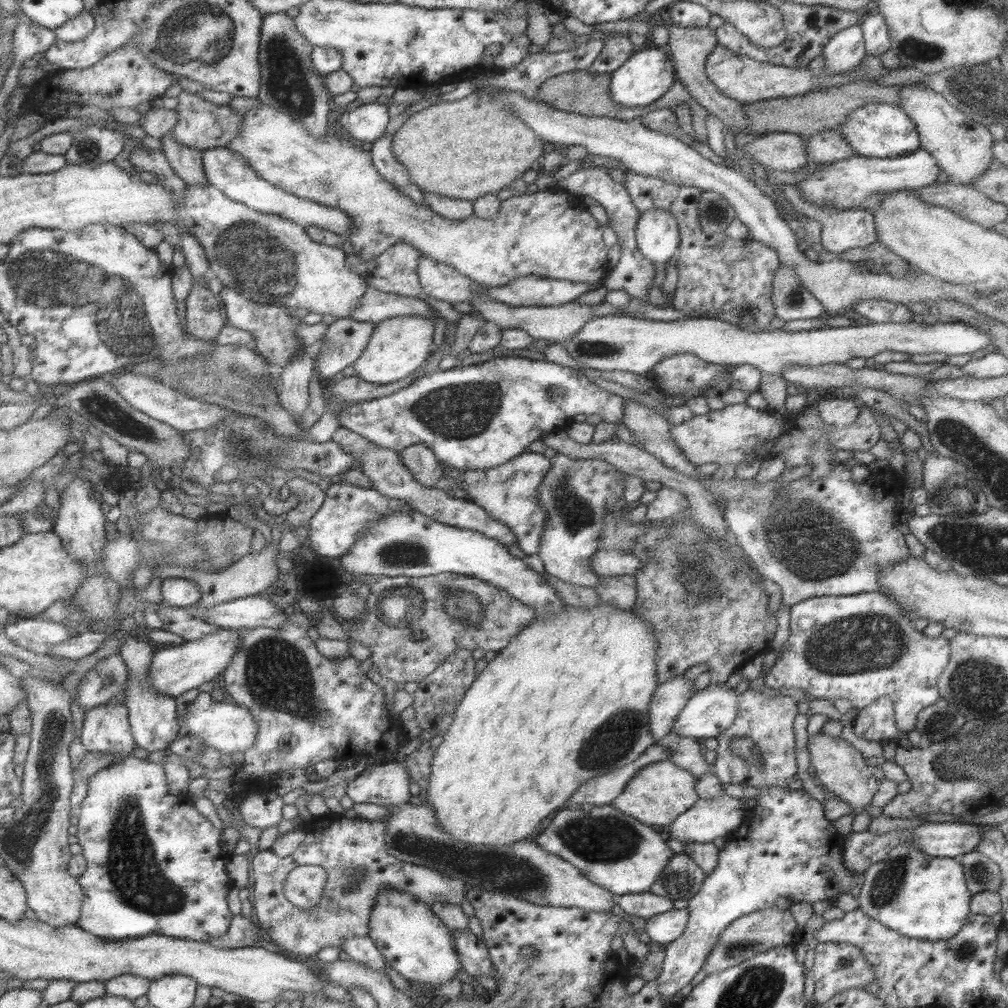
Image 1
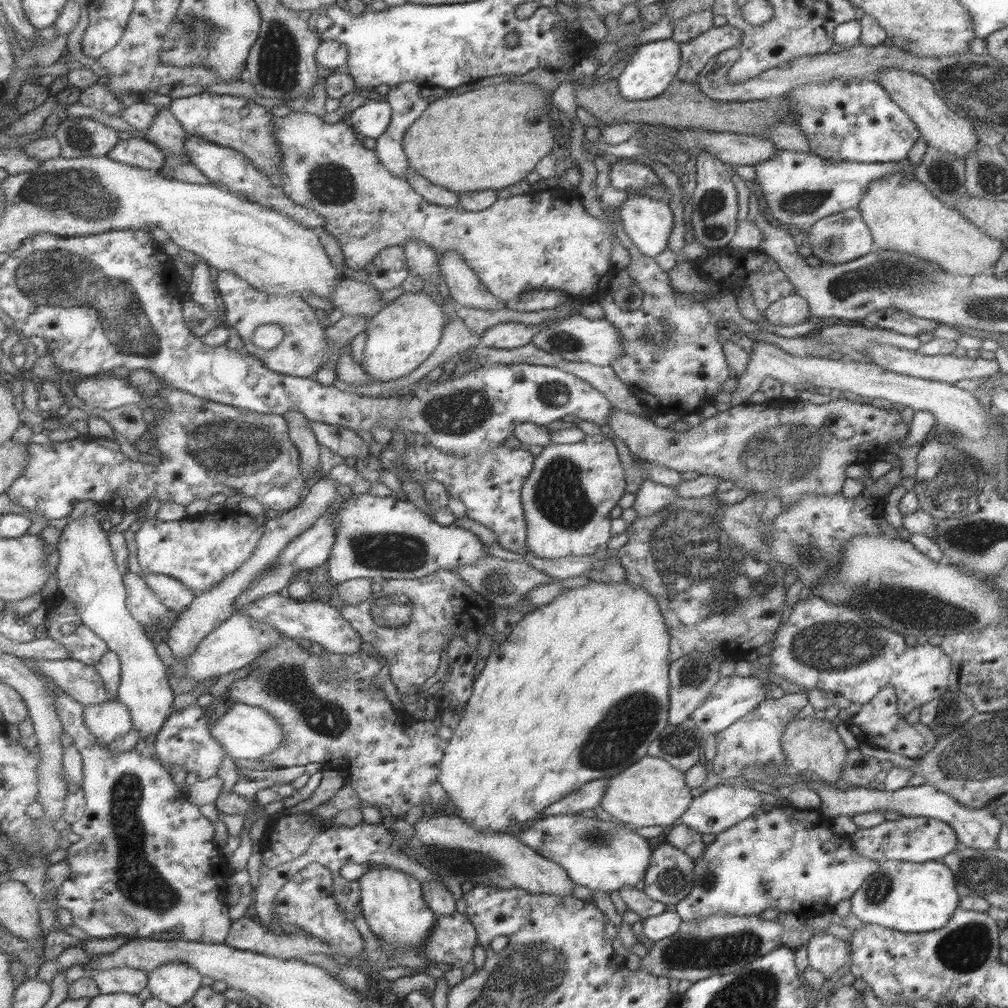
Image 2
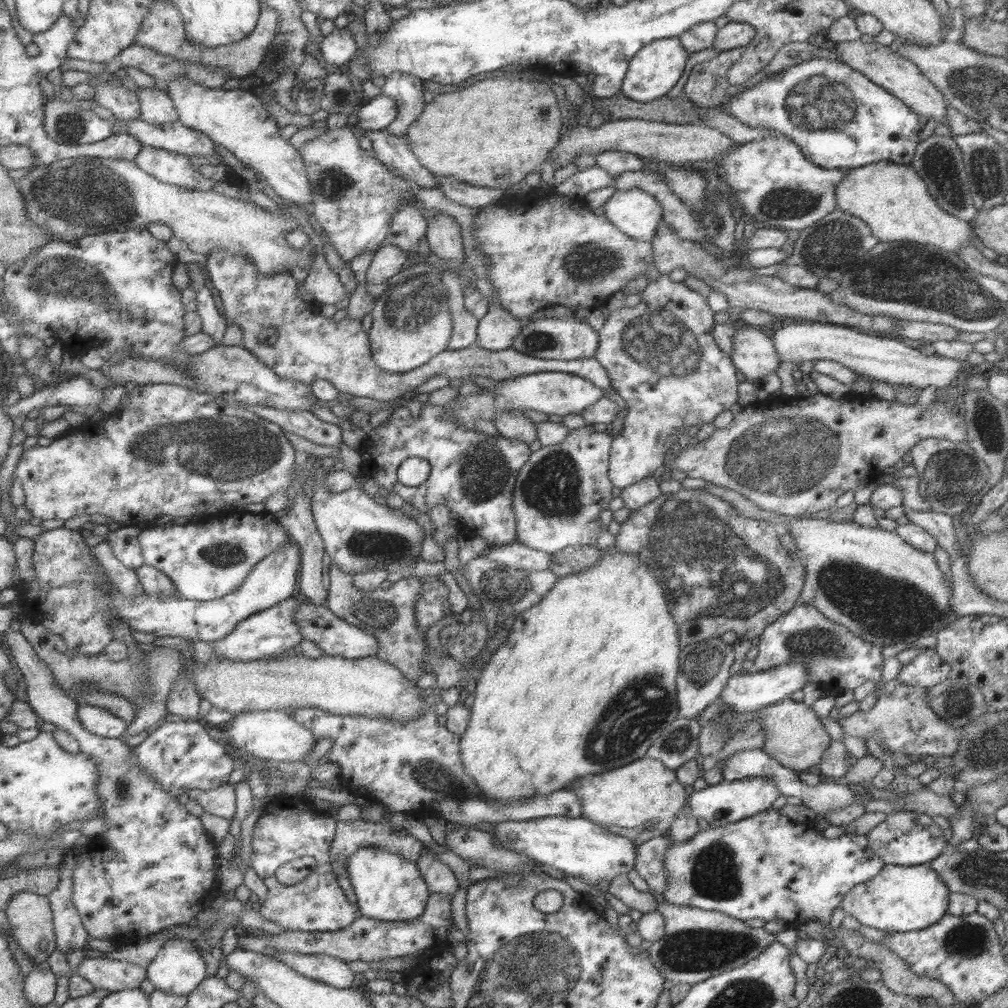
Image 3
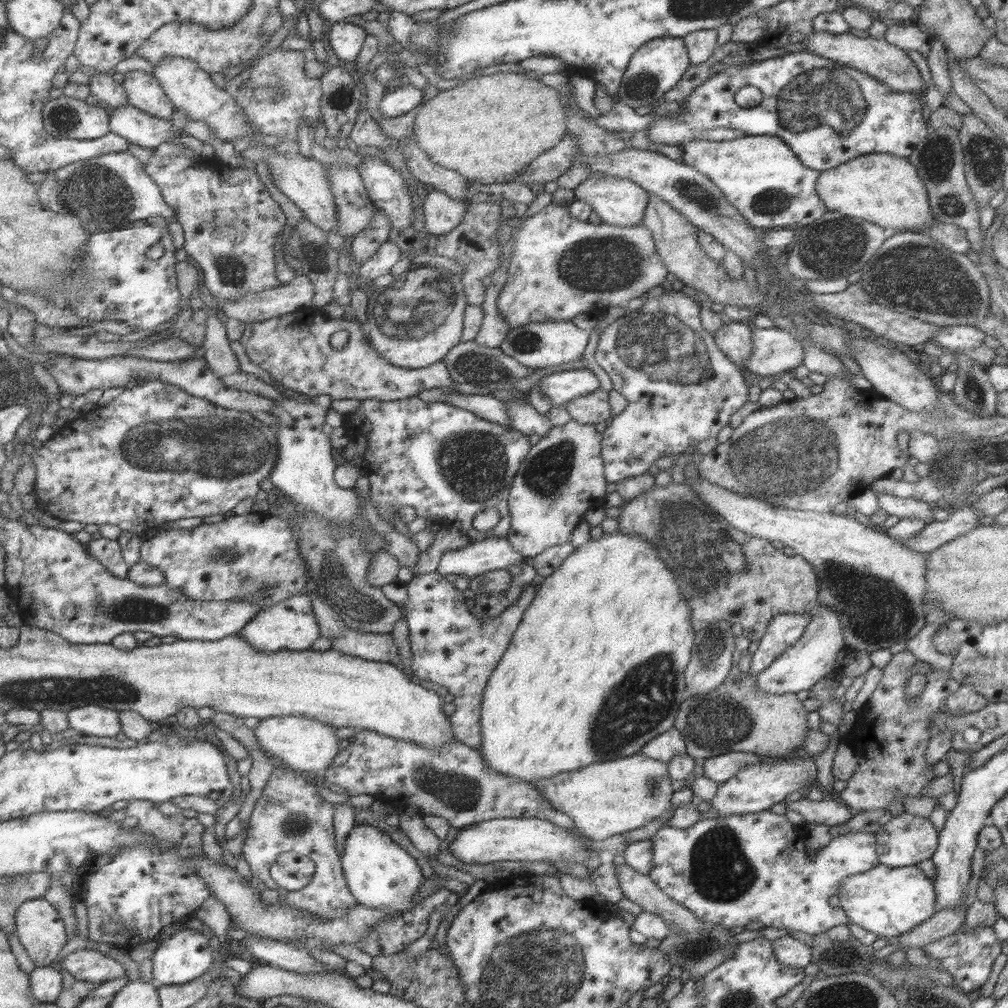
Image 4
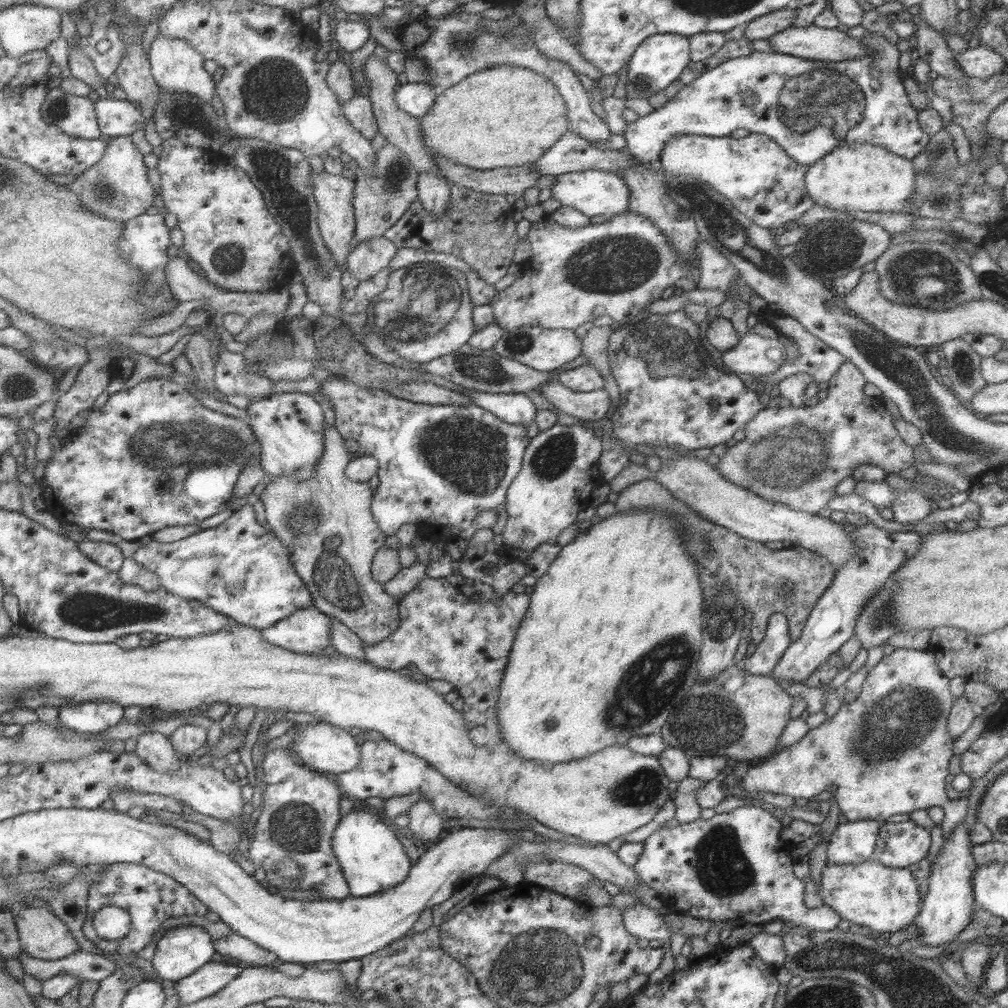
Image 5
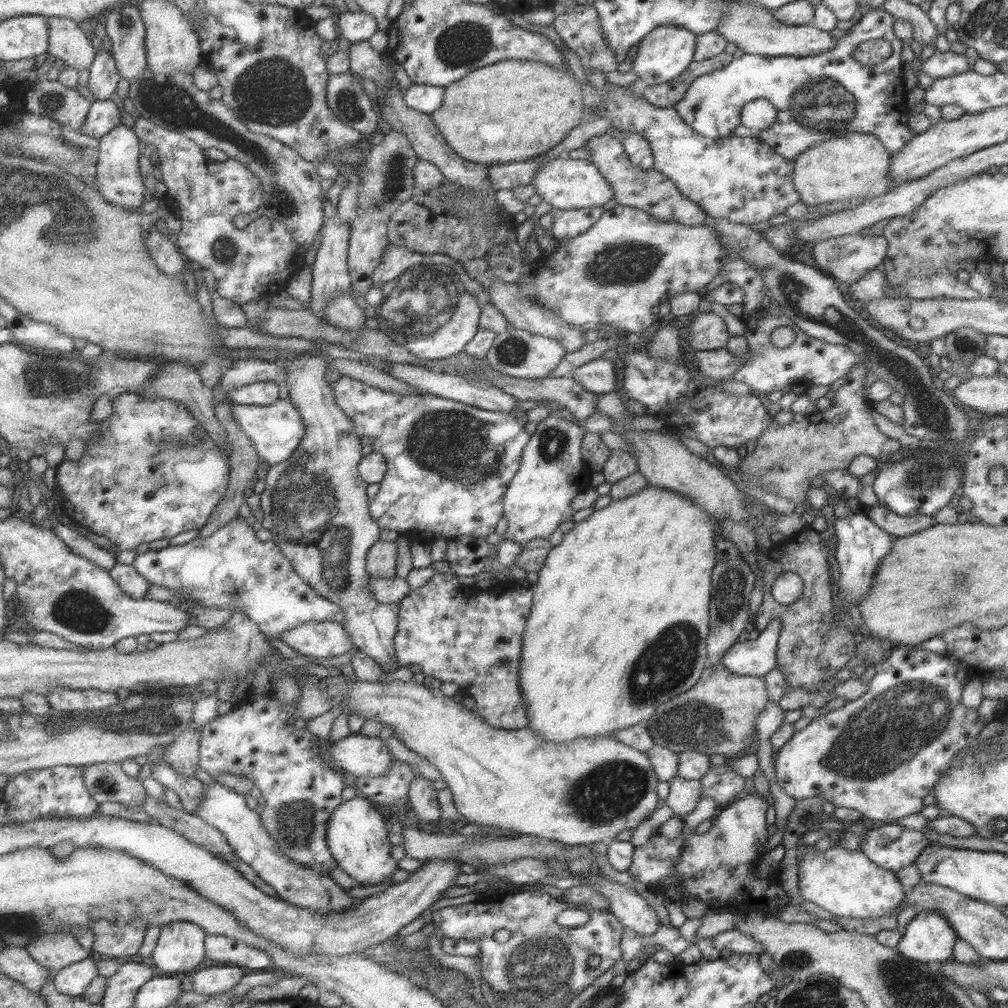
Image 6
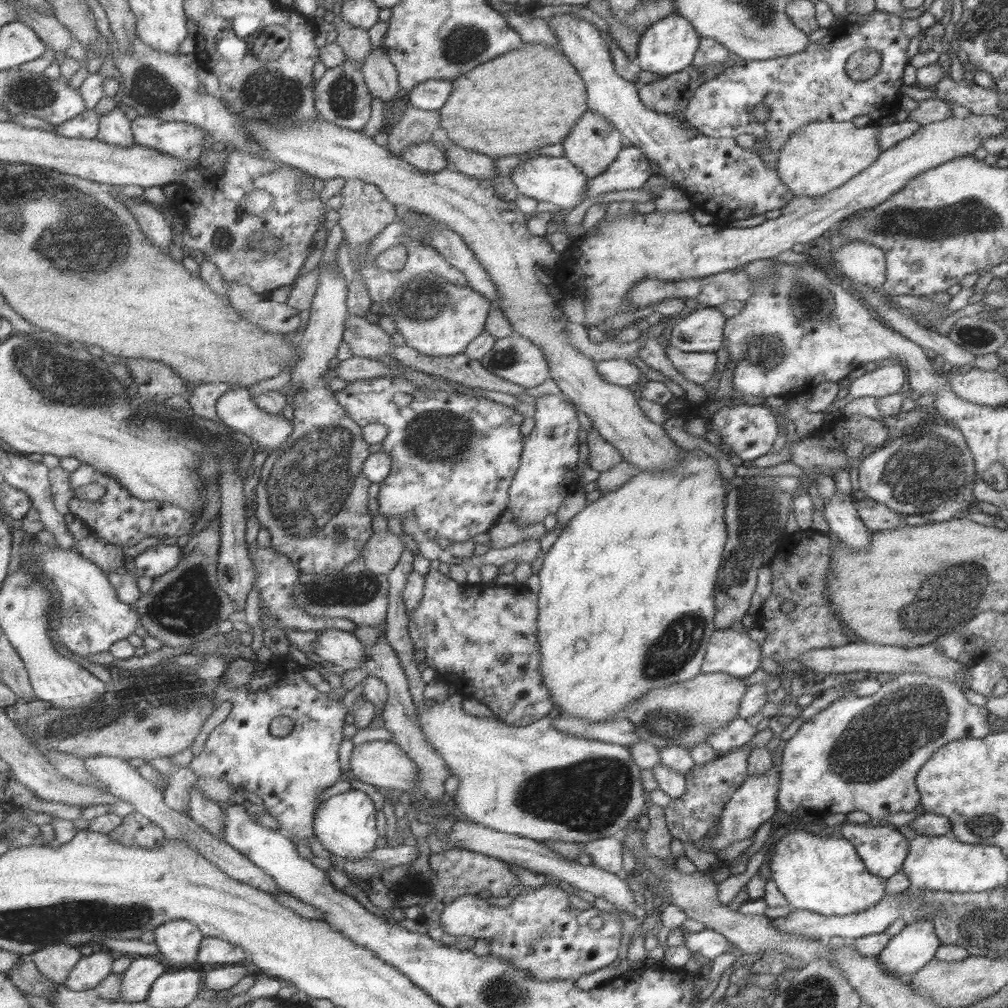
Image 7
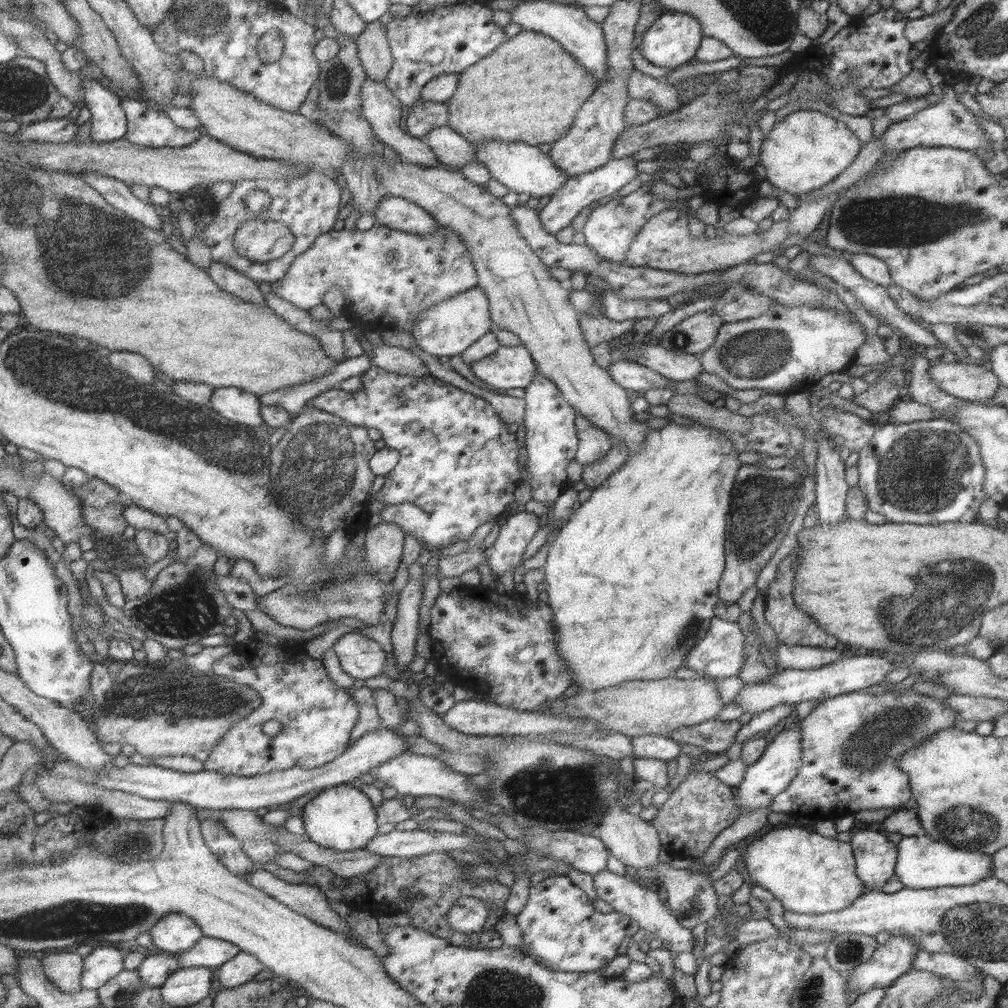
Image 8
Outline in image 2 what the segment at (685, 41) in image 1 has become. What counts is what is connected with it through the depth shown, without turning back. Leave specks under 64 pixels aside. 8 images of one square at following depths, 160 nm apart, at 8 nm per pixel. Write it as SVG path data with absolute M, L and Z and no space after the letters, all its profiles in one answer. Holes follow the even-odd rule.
M724 24L711 27L689 42L680 43L682 63L676 72L677 80L696 84L696 76L713 55L728 48L738 48L742 34L738 28Z

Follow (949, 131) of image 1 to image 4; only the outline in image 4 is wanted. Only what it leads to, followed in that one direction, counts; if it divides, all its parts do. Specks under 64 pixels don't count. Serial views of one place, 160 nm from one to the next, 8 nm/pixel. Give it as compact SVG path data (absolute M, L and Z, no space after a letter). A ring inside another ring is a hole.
M811 31L798 42L805 45L807 52L841 65L853 67L855 73L869 74L879 82L886 84L890 90L909 92L909 94L915 94L921 98L924 96L921 88L924 84L913 61L907 57L906 51L889 44L886 40L872 36L859 38L852 35L851 32L831 34L830 32Z

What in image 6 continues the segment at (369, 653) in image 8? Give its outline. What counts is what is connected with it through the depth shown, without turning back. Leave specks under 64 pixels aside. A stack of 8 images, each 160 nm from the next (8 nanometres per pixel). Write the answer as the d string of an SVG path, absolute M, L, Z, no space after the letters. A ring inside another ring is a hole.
M333 621L307 622L293 630L287 630L279 640L298 654L315 659L332 659L351 652L354 646L348 630Z

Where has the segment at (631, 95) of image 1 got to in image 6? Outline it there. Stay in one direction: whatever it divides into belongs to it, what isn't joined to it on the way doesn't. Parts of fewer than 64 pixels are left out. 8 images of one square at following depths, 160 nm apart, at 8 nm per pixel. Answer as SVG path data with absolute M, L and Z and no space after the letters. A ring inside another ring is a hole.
M663 25L651 29L637 44L632 72L638 76L637 84L650 85L667 82L686 70L694 55L696 34L675 25Z

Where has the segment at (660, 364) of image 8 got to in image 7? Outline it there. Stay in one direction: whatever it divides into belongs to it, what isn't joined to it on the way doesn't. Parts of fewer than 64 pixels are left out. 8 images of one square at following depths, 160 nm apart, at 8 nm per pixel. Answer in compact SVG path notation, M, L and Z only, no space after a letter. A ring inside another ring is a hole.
M671 345L664 346L670 364L689 382L705 384L715 374L713 352L681 352Z

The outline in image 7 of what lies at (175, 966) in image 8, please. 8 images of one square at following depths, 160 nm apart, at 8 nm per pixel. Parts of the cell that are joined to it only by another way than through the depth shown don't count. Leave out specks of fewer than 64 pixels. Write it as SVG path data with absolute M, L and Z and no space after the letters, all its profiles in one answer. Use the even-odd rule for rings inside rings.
M158 955L136 956L129 970L124 973L122 996L119 1001L147 1001L152 986L169 969L170 967Z

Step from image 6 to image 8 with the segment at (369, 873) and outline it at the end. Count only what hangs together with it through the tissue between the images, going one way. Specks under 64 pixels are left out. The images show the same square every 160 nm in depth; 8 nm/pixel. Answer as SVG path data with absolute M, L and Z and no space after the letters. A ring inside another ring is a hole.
M337 785L323 789L305 804L300 816L313 842L337 851L363 849L379 834L378 808L365 792L355 787Z

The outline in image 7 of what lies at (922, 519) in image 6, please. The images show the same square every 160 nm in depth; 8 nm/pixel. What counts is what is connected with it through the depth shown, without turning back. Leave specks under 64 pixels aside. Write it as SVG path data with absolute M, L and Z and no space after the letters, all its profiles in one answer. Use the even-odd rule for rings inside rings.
M859 490L854 493L851 492L849 495L852 498L859 520L869 531L882 531L905 524L899 519L900 515L903 514L895 512L878 502L875 503L872 498L865 496Z

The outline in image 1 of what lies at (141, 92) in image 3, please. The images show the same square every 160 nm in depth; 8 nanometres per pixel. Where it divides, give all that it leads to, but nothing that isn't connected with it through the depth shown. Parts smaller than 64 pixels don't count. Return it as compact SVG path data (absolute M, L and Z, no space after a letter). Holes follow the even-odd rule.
M173 133L163 136L162 150L175 173L189 185L210 185L205 173L205 161L199 149L194 149L173 140Z

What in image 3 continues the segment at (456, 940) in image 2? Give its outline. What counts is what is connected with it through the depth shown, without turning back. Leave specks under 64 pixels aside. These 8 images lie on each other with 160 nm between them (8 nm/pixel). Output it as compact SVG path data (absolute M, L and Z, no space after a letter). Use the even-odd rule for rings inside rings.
M431 893L426 911L413 920L384 921L361 914L357 920L338 931L285 931L283 934L263 934L261 938L239 936L238 946L243 949L273 955L277 951L298 952L299 954L325 954L344 961L362 960L377 962L398 956L417 956L428 950L431 956L445 947L445 938L451 924L450 898L439 893Z

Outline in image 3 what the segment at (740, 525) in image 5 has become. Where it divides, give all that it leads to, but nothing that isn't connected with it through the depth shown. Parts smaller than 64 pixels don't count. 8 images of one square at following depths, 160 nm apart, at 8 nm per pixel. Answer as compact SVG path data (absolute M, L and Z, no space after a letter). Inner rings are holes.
M807 515L786 519L785 534L806 558L803 562L805 581L795 606L813 606L825 618L845 627L863 643L879 647L913 643L919 637L937 634L937 630L957 620L949 609L951 582L945 581L945 576L938 570L933 553L917 550L895 531L885 531L878 526L862 526L854 521L834 522Z

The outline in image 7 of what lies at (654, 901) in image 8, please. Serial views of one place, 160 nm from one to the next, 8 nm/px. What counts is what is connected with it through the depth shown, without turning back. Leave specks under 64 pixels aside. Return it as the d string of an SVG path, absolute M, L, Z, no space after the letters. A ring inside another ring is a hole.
M679 928L683 933L683 942L685 948L692 953L699 953L705 959L713 959L719 954L723 954L729 943L728 940L718 932L711 929L703 929L699 932L691 932Z

